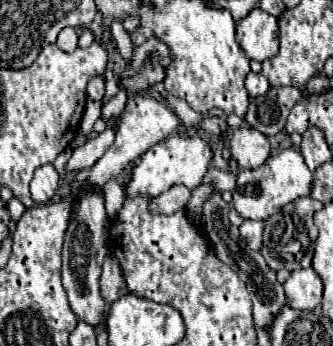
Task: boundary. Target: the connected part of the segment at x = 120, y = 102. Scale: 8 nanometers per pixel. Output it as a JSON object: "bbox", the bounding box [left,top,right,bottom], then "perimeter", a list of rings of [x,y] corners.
{"bbox":[101,89,129,120],"perimeter":[[[120,89],[118,94],[106,106],[102,107],[101,117],[108,120],[112,116],[120,115],[128,102],[128,97],[129,95],[126,90]]]}

